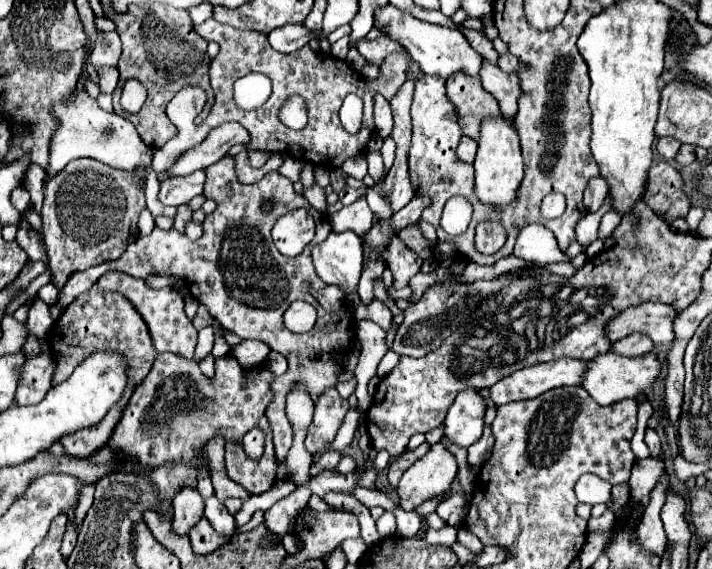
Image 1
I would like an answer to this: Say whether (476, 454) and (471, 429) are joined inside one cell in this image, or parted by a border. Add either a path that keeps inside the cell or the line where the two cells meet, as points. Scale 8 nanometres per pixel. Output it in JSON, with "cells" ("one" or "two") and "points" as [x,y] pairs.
{"cells":"two","points":[[467,449],[481,438],[485,426]]}

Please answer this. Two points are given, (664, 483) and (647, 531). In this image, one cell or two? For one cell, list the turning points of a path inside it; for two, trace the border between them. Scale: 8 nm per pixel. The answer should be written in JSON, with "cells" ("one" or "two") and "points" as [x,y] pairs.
{"cells":"one","points":[[654,507]]}

